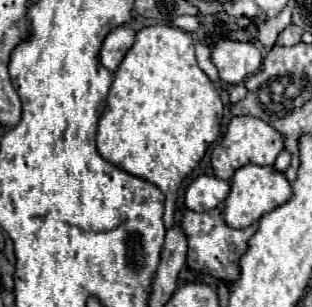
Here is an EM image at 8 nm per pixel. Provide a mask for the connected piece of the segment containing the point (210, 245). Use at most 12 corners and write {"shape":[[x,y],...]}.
{"shape":[[184,208],[188,268],[236,282],[258,226]]}

